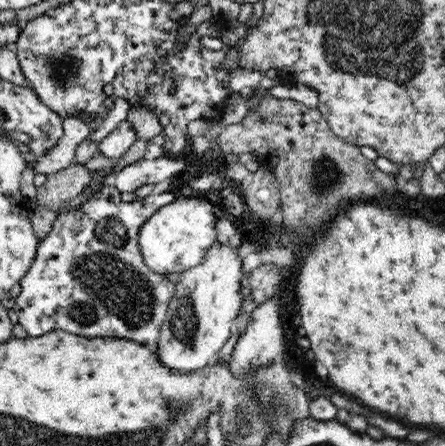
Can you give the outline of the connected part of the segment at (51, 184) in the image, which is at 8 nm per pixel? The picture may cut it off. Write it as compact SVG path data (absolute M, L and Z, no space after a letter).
M75 164L47 176L43 186L37 188L34 205L41 209L59 210L77 198L92 181L92 174L83 165Z

